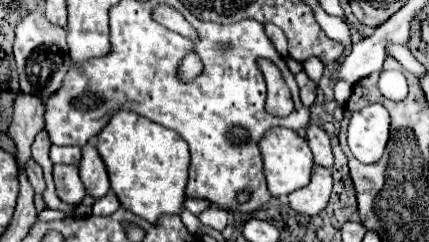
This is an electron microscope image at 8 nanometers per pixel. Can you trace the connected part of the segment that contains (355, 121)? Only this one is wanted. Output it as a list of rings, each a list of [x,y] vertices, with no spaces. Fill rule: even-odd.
[[[370,104],[352,114],[348,124],[348,146],[360,162],[382,158],[390,138],[390,114],[382,104]]]

